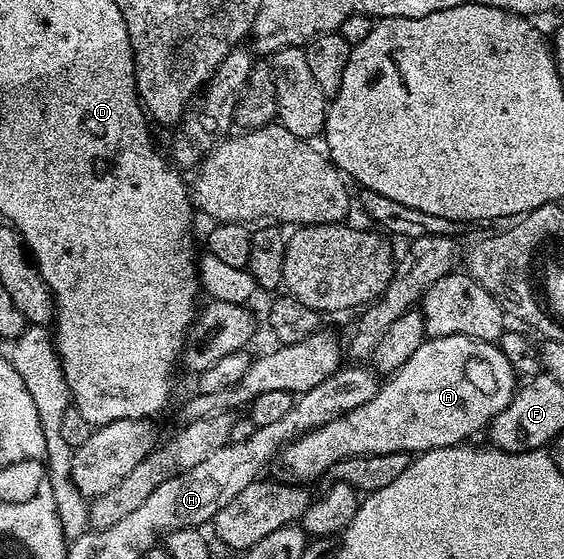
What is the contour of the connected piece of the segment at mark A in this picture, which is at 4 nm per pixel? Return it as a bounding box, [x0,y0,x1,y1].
[280,335,519,483]

